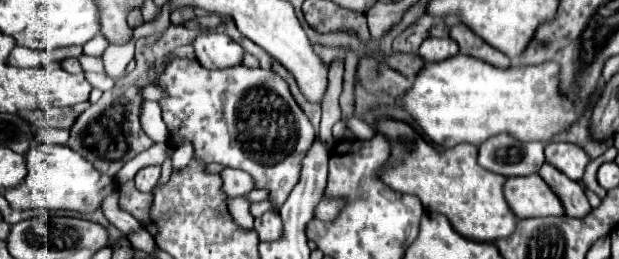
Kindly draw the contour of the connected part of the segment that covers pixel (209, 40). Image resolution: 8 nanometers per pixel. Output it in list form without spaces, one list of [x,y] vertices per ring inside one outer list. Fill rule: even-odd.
[[[205,31],[194,40],[194,52],[202,66],[206,68],[226,68],[242,62],[242,46],[236,44],[230,36]]]

